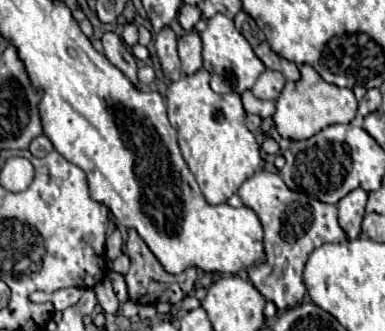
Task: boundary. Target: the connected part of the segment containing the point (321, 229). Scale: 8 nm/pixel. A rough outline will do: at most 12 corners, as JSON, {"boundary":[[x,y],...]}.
{"boundary":[[266,169],[238,195],[264,227],[248,279],[278,309],[300,305],[308,255],[346,233],[336,205]]}

